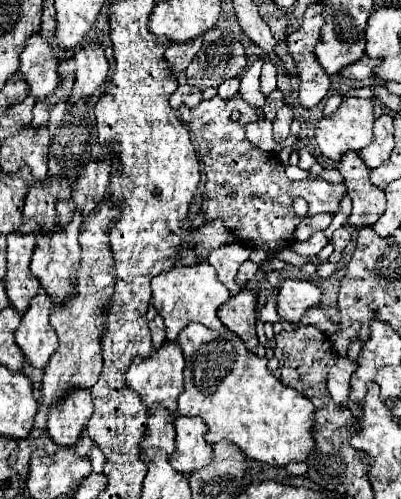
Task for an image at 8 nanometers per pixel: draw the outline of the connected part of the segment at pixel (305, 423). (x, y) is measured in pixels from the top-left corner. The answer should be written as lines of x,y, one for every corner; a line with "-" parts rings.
190,324
178,336
186,356
184,392
178,398
180,416
200,416
206,426
206,442
228,440
248,458
270,466
304,462
314,450
314,406
290,386
284,386
266,368
268,358
248,350
242,338
230,330
216,332
202,324

